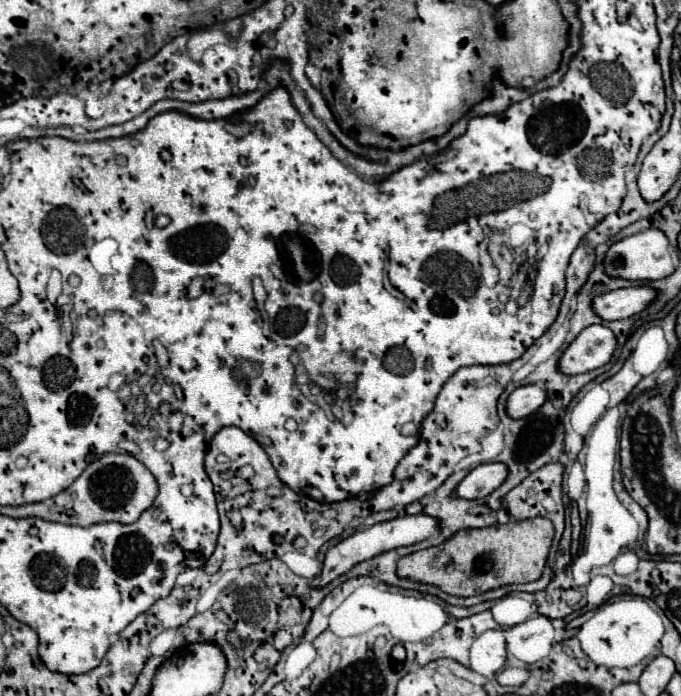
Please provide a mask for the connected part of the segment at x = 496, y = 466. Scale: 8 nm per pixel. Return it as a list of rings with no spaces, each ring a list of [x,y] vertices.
[[[484,463],[466,475],[466,479],[458,485],[456,493],[462,499],[480,499],[498,489],[506,477],[508,467],[504,463]]]

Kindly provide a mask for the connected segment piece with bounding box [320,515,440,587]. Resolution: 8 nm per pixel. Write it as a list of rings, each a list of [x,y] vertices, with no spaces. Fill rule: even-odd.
[[[408,515],[408,517],[398,517],[398,519],[392,519],[392,521],[376,523],[376,525],[366,527],[366,529],[358,529],[354,535],[350,535],[348,539],[342,539],[338,545],[328,549],[326,559],[324,559],[324,569],[322,569],[322,575],[320,575],[320,587],[334,581],[342,573],[352,569],[356,563],[372,559],[372,557],[376,557],[384,551],[416,545],[416,543],[428,539],[430,535],[434,535],[438,529],[440,529],[440,521],[436,517],[430,517],[430,515]]]

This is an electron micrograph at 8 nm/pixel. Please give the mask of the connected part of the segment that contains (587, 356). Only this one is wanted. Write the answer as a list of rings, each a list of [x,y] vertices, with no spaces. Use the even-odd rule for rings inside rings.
[[[590,325],[564,351],[560,367],[566,371],[566,375],[588,373],[604,367],[612,359],[616,345],[618,341],[614,331],[604,325]]]

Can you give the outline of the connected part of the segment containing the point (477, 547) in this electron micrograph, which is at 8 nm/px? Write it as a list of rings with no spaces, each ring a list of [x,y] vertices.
[[[524,519],[506,525],[490,525],[478,531],[458,531],[452,539],[438,547],[416,551],[398,561],[398,577],[416,583],[440,587],[448,595],[472,597],[512,583],[530,583],[542,577],[548,549],[554,539],[550,519]]]

